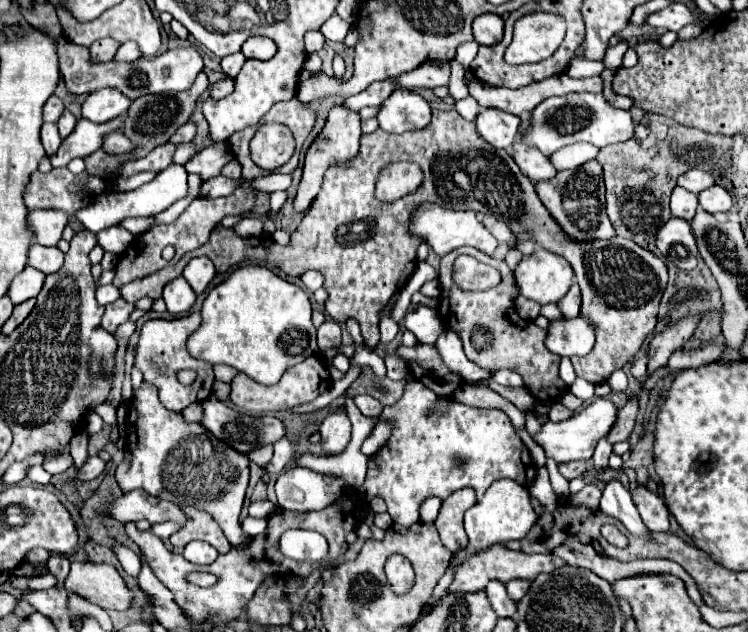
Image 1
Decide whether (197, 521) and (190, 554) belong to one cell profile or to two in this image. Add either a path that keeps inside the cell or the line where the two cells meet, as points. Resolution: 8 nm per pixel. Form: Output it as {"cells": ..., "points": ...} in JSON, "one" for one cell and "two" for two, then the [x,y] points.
{"cells":"two","points":[[181,552],[190,542],[202,541],[211,544],[214,548],[216,548],[219,554]]}

